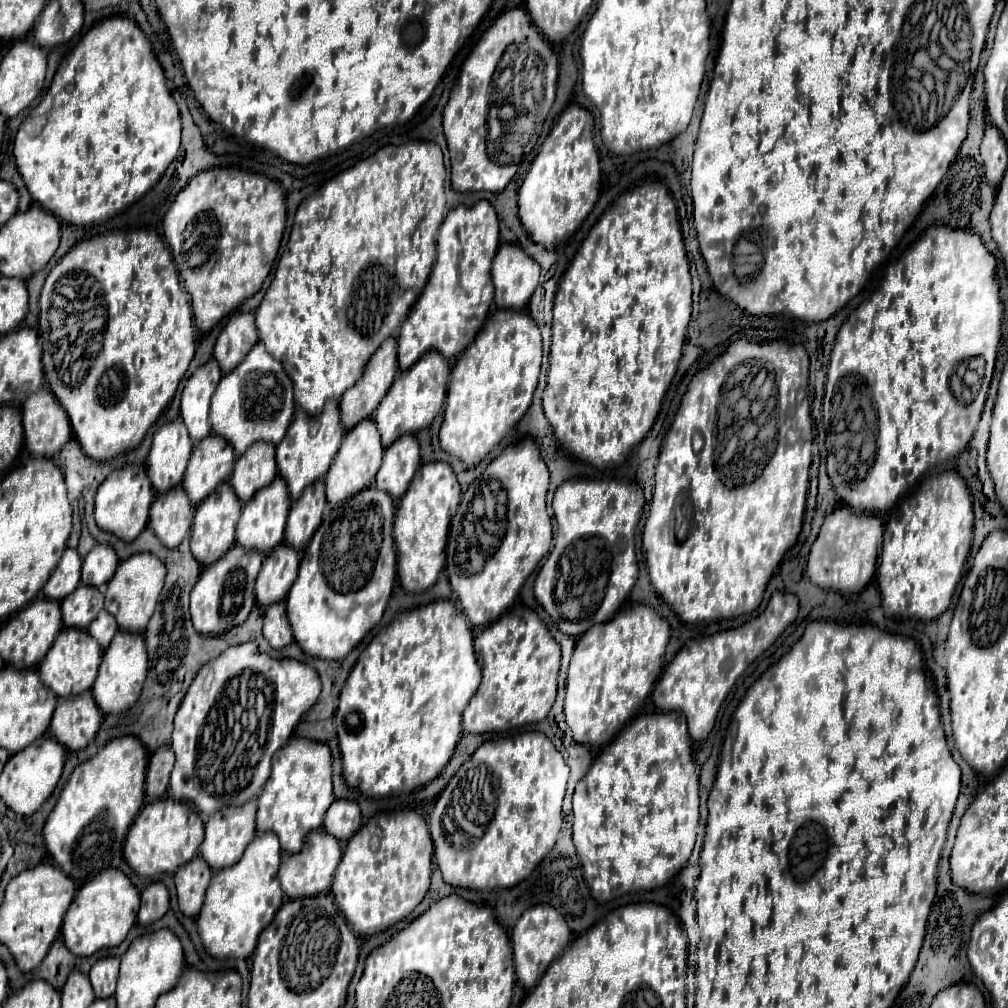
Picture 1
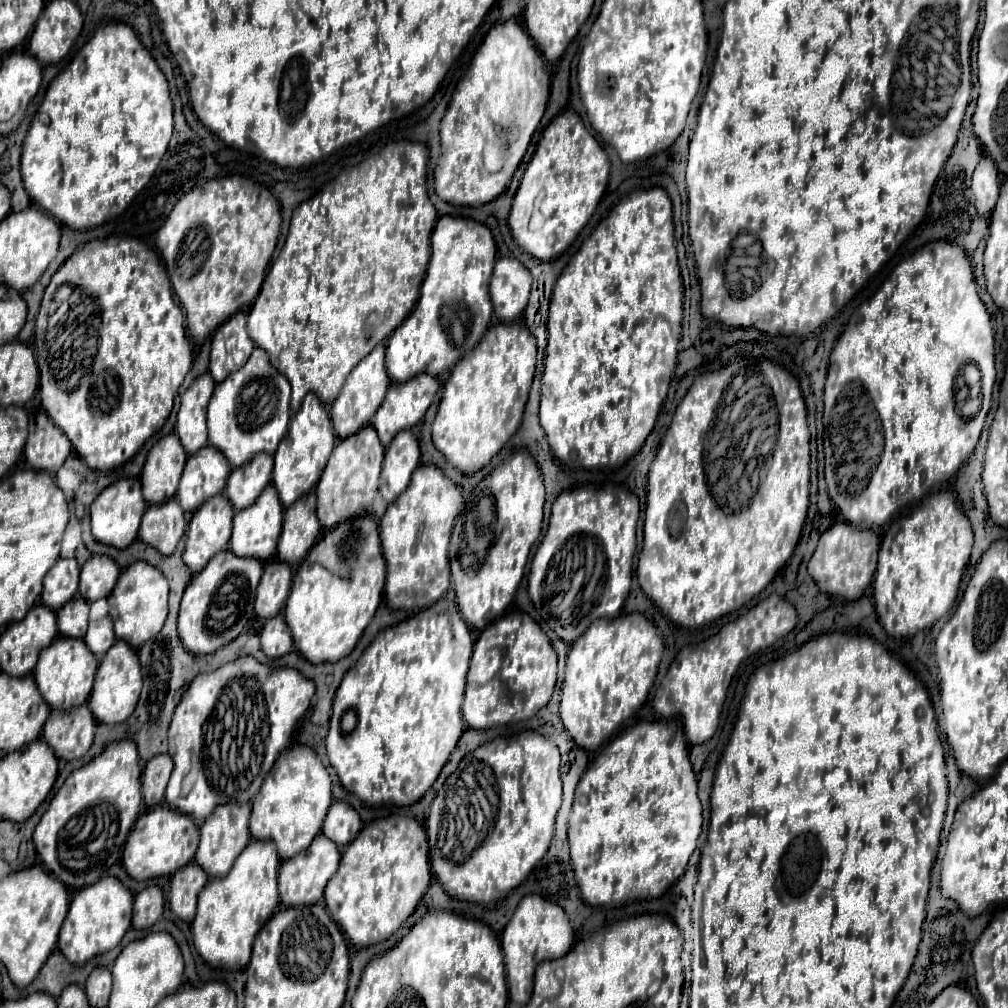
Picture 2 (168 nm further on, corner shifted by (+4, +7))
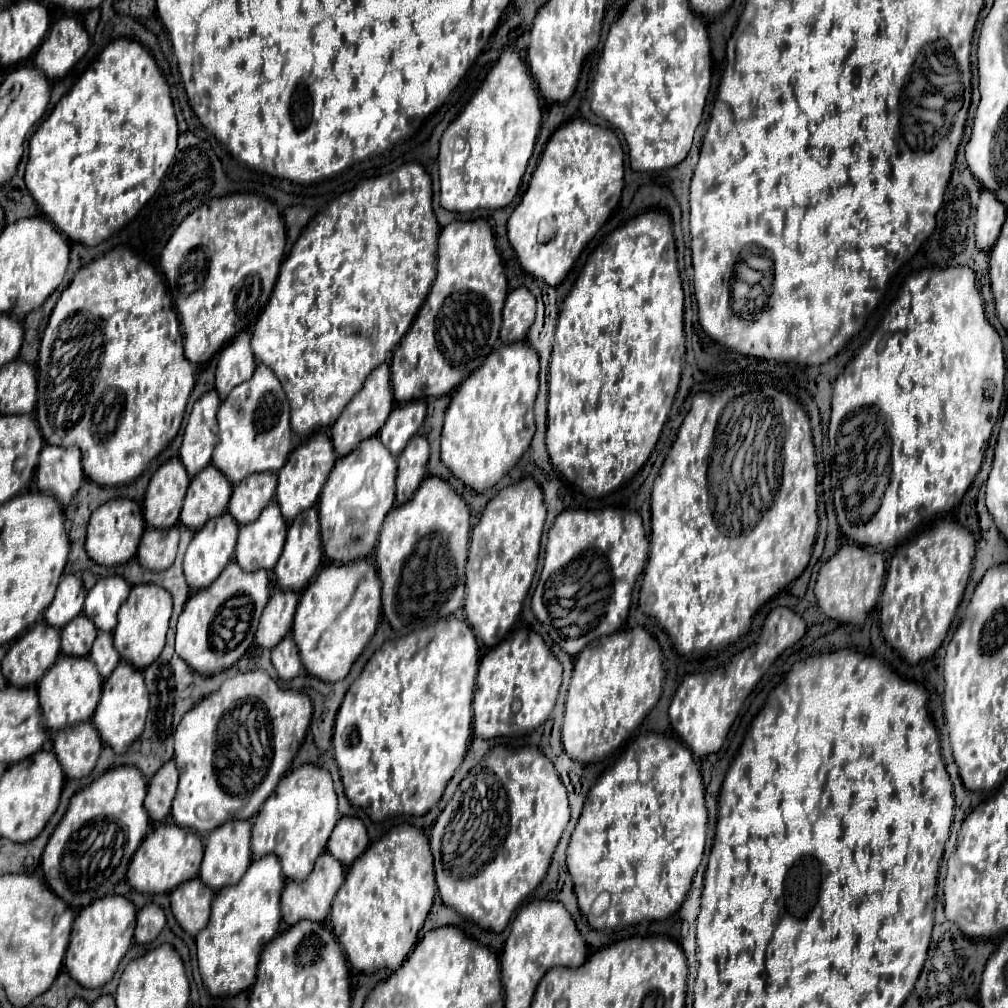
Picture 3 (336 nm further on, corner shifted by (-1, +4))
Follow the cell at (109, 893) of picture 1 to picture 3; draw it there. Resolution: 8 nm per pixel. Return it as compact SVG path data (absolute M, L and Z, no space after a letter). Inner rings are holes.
M107 895L83 907L83 911L79 911L73 923L71 941L65 953L65 967L77 983L93 989L93 987L105 985L113 977L119 961L123 959L123 955L133 943L135 913L137 911L133 903L121 895Z

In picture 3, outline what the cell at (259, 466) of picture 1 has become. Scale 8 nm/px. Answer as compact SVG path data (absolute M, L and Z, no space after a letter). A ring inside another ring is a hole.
M263 471L263 475L249 475L235 487L229 503L229 513L239 525L255 521L263 507L275 497L275 487L277 475L273 471Z

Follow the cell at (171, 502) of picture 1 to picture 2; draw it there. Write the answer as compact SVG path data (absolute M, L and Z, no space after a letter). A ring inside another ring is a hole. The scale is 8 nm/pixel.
M176 500L162 504L162 508L148 508L142 516L138 538L156 548L162 556L170 556L176 550L178 540L184 534L184 512Z

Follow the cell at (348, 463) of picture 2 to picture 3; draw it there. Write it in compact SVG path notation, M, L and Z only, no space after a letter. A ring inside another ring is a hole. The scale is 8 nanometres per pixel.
M377 435L359 443L351 455L337 459L335 471L327 477L319 497L321 539L329 561L349 563L371 553L377 543L379 529L395 503L395 475L397 457L391 455L383 443L379 443Z

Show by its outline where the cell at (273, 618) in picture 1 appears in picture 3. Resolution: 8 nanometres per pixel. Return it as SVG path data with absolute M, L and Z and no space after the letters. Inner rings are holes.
M287 633L279 641L279 647L271 649L271 663L277 669L277 675L281 679L293 679L299 673L301 659L299 659L299 649L297 649L291 633Z

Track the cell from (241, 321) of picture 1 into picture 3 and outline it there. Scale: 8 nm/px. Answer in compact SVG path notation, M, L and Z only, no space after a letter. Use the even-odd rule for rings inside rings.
M241 331L239 335L235 335L235 339L231 339L219 351L215 389L219 391L221 399L225 399L229 395L229 391L233 387L237 387L239 383L251 379L251 375L257 367L257 361L255 361L249 341L251 341L251 335Z

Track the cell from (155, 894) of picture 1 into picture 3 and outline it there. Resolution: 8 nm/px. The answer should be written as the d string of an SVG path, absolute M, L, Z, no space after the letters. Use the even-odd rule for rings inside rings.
M147 903L137 913L137 927L135 927L135 941L149 943L153 941L161 929L165 927L165 913L157 903Z

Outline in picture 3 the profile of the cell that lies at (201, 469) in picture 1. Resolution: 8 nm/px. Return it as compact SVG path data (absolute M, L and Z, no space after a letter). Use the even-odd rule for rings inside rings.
M207 465L189 483L179 517L181 523L191 529L199 529L211 517L225 513L233 491L231 487L233 483L217 467Z

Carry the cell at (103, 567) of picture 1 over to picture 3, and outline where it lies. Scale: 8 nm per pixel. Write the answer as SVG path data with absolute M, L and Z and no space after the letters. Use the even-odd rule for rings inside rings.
M119 575L99 577L85 597L85 615L93 619L97 629L113 631L117 625L117 611L127 599L131 585Z

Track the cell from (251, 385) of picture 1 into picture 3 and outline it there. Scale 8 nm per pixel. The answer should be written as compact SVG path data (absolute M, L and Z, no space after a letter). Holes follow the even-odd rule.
M259 363L255 375L249 381L237 385L219 407L219 431L211 463L233 483L243 481L251 473L279 471L293 447L289 411L291 407L279 379L271 375L269 367L263 367L263 363Z

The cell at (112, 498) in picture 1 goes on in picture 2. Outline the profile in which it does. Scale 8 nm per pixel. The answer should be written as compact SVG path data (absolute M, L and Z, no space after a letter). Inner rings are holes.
M120 478L110 488L102 490L102 494L92 502L90 506L90 520L92 520L92 536L96 542L114 546L114 548L126 548L130 546L140 528L140 520L146 512L146 500L142 500L142 488L140 480L136 478Z

